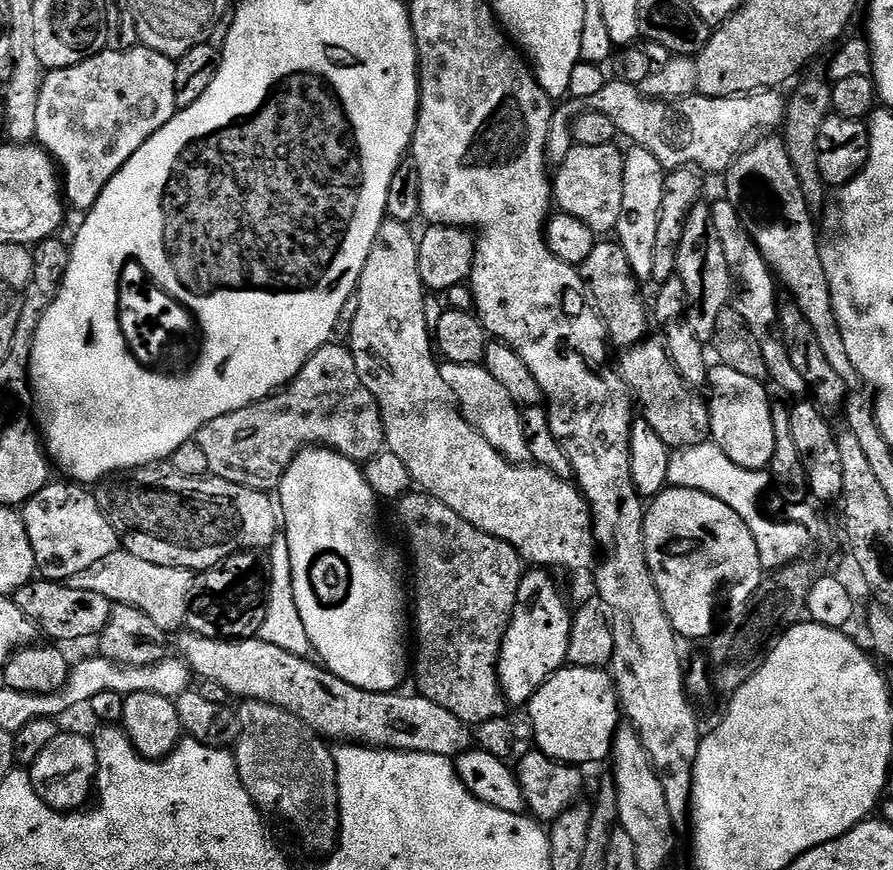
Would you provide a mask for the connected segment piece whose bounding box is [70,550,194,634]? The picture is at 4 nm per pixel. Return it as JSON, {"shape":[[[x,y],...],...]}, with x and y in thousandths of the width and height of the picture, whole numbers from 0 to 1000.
{"shape":[[[135,632],[123,637],[123,641],[119,641],[109,653],[103,654],[101,660],[87,660],[78,670],[87,678],[102,676],[125,691],[127,695],[140,694],[153,699],[184,728],[193,729],[207,721],[211,711],[211,691],[215,689],[216,666],[216,659],[209,653],[172,651],[168,646],[159,646],[159,641],[150,641],[150,637]]]}

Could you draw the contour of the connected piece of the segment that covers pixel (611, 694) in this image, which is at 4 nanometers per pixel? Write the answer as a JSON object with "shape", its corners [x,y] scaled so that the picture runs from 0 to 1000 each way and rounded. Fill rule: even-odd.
{"shape":[[[627,768],[606,789],[602,798],[598,798],[598,802],[591,806],[589,817],[596,826],[599,859],[630,878],[646,880],[667,878],[671,874],[680,875],[685,867],[685,849],[697,832],[697,805],[691,797],[690,784],[675,768]]]}

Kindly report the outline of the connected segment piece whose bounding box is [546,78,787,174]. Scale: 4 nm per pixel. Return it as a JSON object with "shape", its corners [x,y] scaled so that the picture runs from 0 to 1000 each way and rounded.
{"shape":[[[685,90],[676,95],[670,108],[661,108],[654,116],[637,114],[619,128],[616,149],[611,154],[614,187],[626,191],[634,182],[634,177],[643,168],[641,139],[658,125],[677,129],[683,140],[688,140],[695,157],[704,156],[711,169],[728,172],[728,177],[732,177],[732,182],[741,186],[745,195],[772,191],[778,191],[788,200],[801,193],[809,192],[811,195],[819,192],[824,179],[832,174],[840,155],[849,149],[860,152],[870,148],[877,141],[881,114],[872,106],[875,105],[854,102],[825,111],[781,108],[736,113],[722,110],[711,97]]]}

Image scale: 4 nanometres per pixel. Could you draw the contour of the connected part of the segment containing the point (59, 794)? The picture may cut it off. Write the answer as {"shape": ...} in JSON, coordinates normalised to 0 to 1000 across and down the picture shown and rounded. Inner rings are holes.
{"shape":[[[68,840],[34,879],[38,908],[65,933],[93,930],[104,918],[108,903],[109,864],[102,847]],[[99,920],[99,921],[97,921]]]}

